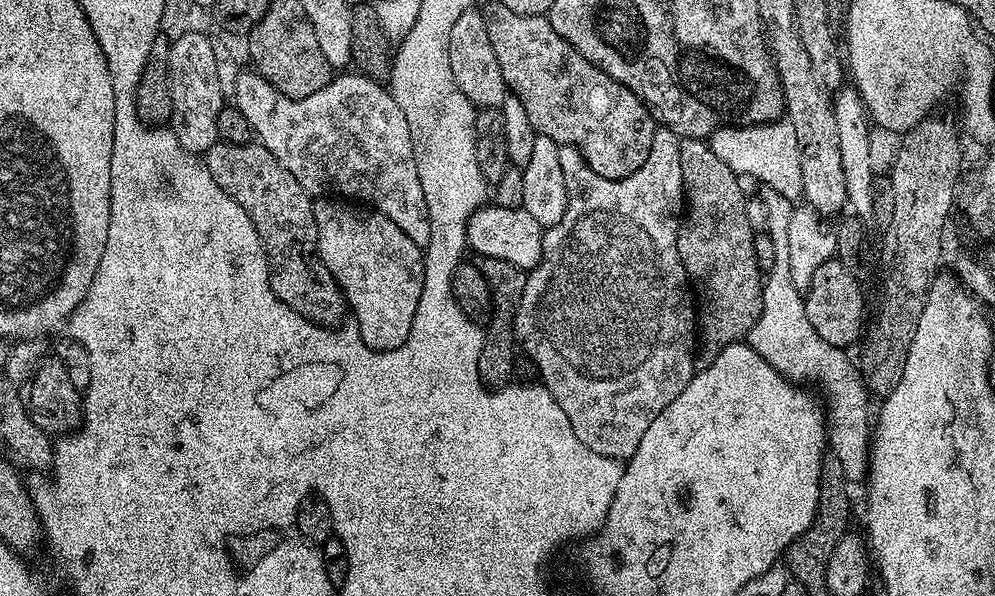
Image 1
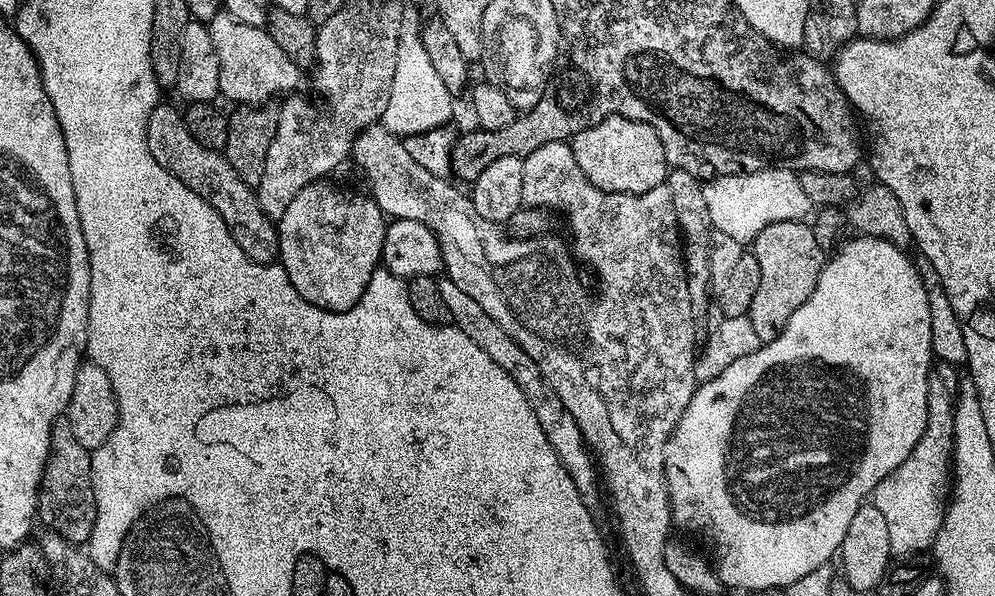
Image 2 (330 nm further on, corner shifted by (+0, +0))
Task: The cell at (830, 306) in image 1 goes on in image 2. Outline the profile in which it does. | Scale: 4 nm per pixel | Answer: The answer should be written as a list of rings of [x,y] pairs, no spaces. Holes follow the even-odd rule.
[[[787,220],[770,222],[770,226],[766,226],[766,230],[751,241],[750,252],[758,260],[761,277],[747,317],[760,341],[767,342],[783,330],[786,322],[790,322],[794,310],[798,310],[798,306],[802,306],[802,302],[814,294],[826,263],[826,250],[818,246],[811,223]]]

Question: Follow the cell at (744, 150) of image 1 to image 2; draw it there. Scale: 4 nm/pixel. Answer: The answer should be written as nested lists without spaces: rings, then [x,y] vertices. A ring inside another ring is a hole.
[[[764,168],[743,176],[718,176],[704,184],[704,193],[713,229],[730,234],[730,238],[738,238],[743,245],[755,240],[770,222],[804,220],[810,210],[799,175],[790,168]]]

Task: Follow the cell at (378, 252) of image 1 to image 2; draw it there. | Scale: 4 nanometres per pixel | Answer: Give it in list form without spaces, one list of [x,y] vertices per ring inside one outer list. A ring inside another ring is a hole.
[[[317,182],[298,190],[294,202],[286,206],[286,214],[278,221],[280,254],[278,263],[286,270],[294,290],[306,302],[328,312],[350,310],[362,298],[370,278],[382,264],[382,242],[386,217],[371,195],[355,196],[352,192],[339,192],[329,182]]]

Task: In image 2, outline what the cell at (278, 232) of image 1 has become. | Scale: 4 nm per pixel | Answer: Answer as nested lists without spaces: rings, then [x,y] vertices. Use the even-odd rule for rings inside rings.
[[[167,102],[156,105],[148,119],[148,145],[150,154],[168,172],[172,172],[190,190],[194,190],[205,200],[210,201],[214,210],[228,224],[233,238],[242,246],[250,259],[259,264],[273,263],[280,254],[280,233],[277,225],[262,210],[260,199],[256,197],[256,188],[242,182],[230,166],[223,151],[215,152],[202,146],[186,130],[181,109],[171,108]]]

